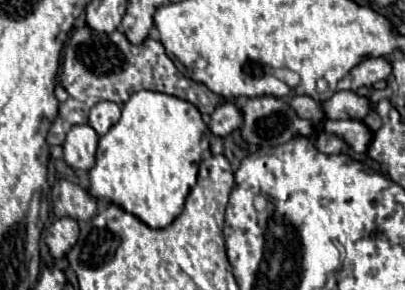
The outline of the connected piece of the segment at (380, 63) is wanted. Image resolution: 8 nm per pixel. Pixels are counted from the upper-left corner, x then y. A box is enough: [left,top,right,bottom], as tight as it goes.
[337,58,389,92]

